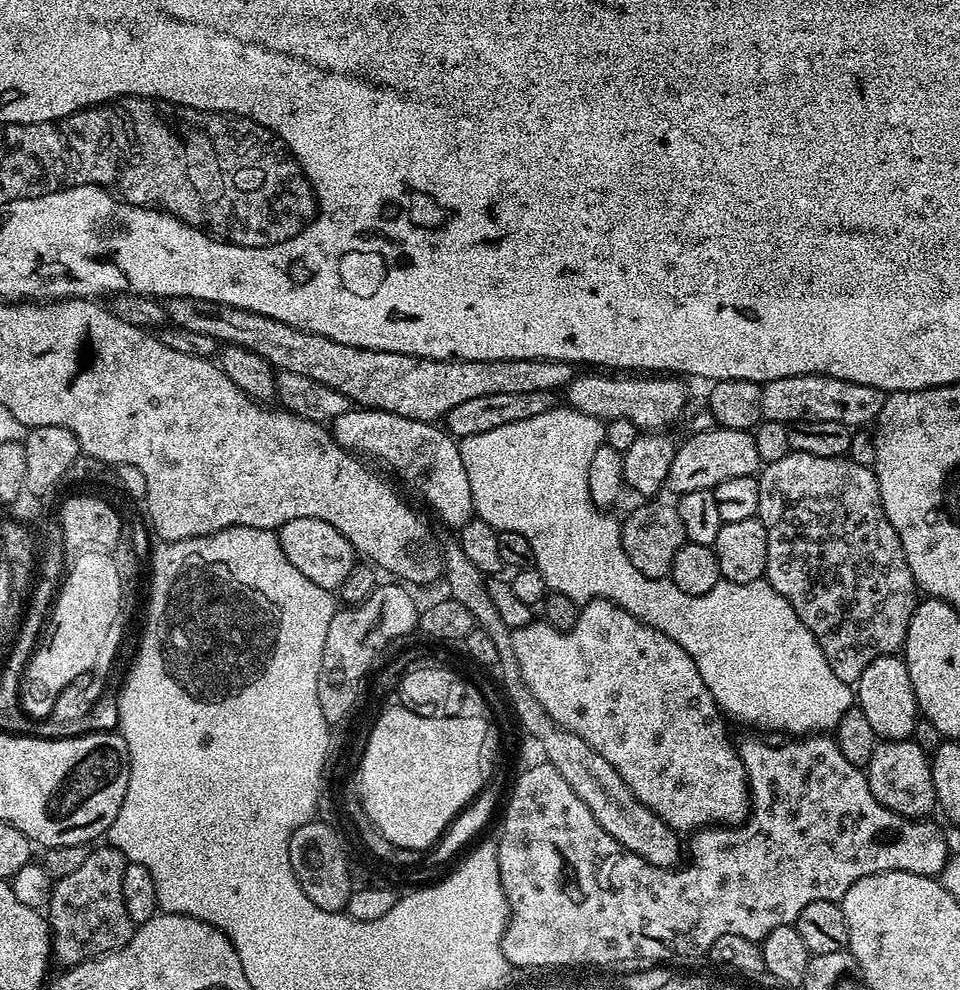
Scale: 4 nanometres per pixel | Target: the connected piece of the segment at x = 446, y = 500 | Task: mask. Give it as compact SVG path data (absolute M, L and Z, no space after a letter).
M351 408L336 417L330 431L340 446L356 456L368 456L384 464L416 496L432 507L432 512L452 530L466 526L474 518L470 478L462 466L460 445L443 427L427 420L402 418L402 414L377 408Z

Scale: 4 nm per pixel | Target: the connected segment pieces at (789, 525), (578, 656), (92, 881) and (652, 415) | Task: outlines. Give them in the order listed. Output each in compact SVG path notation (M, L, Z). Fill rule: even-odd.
M789 452L786 458L778 458L778 462L764 464L758 476L760 493L758 494L758 506L760 511L758 518L768 528L768 549L766 550L766 579L768 584L794 606L798 618L802 618L804 625L814 634L822 654L826 654L826 662L830 662L830 670L842 678L842 682L855 685L859 680L862 670L874 662L874 658L897 655L903 649L906 630L910 626L912 612L918 603L918 589L916 580L910 574L910 566L906 562L906 554L902 550L902 542L890 526L890 522L884 513L880 487L875 471L867 464L859 464L848 459L847 455L840 457L818 457L816 454Z
M590 600L580 608L578 622L568 632L558 630L550 626L547 622L531 622L513 631L514 652L518 658L518 666L521 667L521 677L525 680L531 694L534 694L538 702L545 708L545 714L549 716L561 728L573 732L578 737L584 739L602 756L614 766L614 770L625 780L626 786L632 788L637 799L641 800L649 810L657 813L671 827L681 833L691 833L709 826L735 826L744 823L748 819L750 811L750 789L748 787L748 771L744 769L744 763L740 757L737 745L732 744L728 737L728 728L724 725L726 721L725 713L721 712L716 704L714 694L702 682L702 674L698 674L698 666L666 634L654 630L648 624L643 624L638 618L634 618L626 610L622 610L617 604L612 604L609 600Z
M93 847L74 874L57 879L52 885L46 919L52 929L55 963L64 964L60 966L65 969L125 948L134 931L130 914L126 914L126 902L122 902L124 855L117 848L103 847Z
M614 374L577 375L564 390L567 405L582 413L603 420L628 419L641 431L660 432L670 425L682 412L688 400L688 392L681 377L663 376L621 376Z

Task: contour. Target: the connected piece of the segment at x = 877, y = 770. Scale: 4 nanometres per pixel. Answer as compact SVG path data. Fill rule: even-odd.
M915 739L886 740L877 743L874 754L866 765L866 775L874 798L878 798L882 806L913 818L928 818L933 815L932 808L934 812L937 802L930 756L916 745Z

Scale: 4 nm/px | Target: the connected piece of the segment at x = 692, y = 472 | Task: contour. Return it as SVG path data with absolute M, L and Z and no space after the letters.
M719 426L713 429L713 432L694 433L685 444L681 443L677 447L666 481L667 491L679 494L703 488L713 489L718 482L726 482L726 478L756 476L761 471L762 462L758 458L758 446L754 446L751 431L730 430Z

